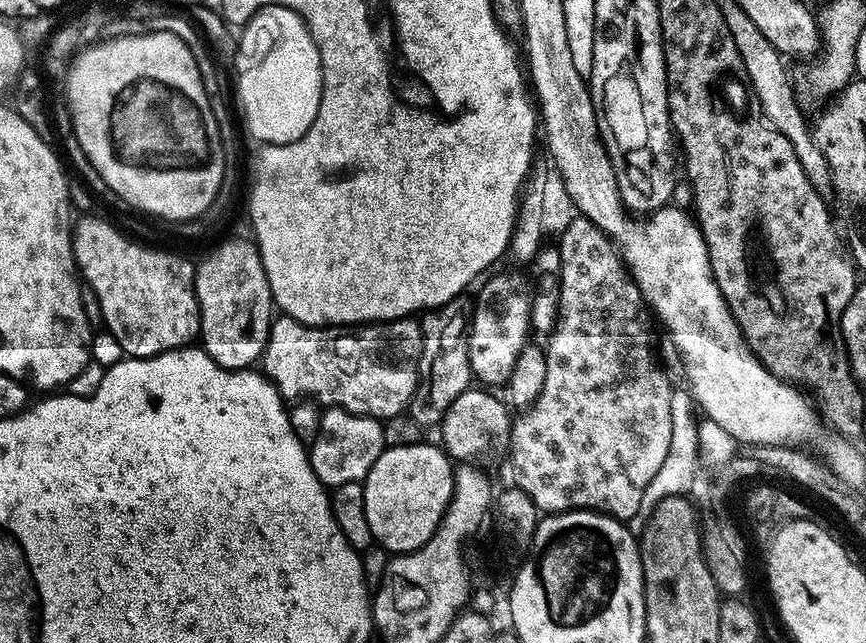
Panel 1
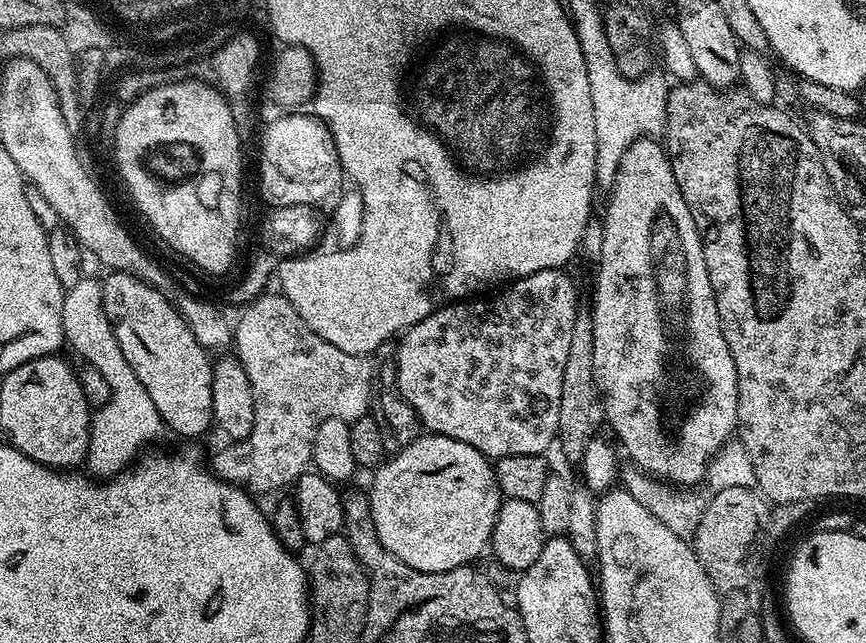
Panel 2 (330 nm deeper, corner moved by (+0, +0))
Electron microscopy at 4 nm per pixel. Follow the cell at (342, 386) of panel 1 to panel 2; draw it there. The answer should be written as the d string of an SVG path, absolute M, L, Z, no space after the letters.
M261 294L243 309L241 320L234 324L234 355L240 364L246 370L246 374L250 378L250 386L254 390L254 426L250 430L250 434L245 440L229 443L229 448L224 448L216 457L213 458L210 468L215 475L221 480L227 480L229 484L238 484L241 488L249 493L256 492L276 492L279 488L295 485L300 475L306 471L312 464L312 447L314 446L314 434L318 430L318 426L322 426L322 422L326 422L326 418L340 417L341 420L353 421L363 416L369 415L371 405L374 400L374 364L368 356L355 356L354 354L346 354L346 350L338 350L338 346L330 346L330 342L326 342L326 338L318 338L318 334L314 334L314 330L310 330L310 326L306 326L306 322L302 322L302 314L298 314L298 310L294 310L294 306L290 306L290 302L282 294L276 296L268 296L269 294Z

